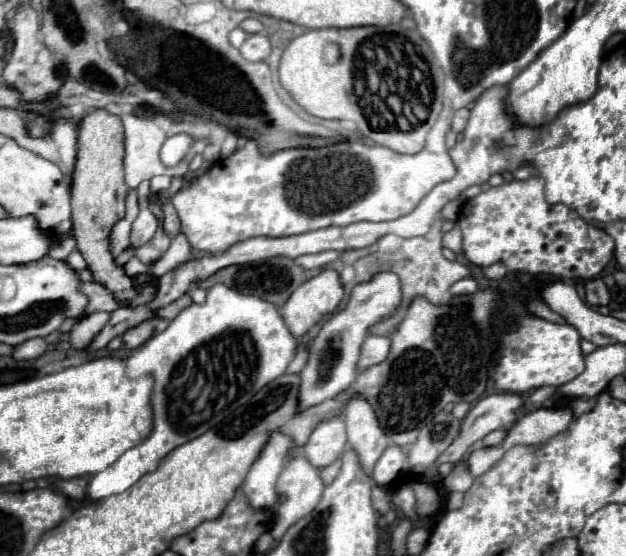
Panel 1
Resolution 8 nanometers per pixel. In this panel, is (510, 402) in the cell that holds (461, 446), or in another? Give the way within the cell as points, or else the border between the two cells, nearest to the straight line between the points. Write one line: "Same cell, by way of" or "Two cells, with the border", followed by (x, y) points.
Same cell, by way of (484, 423)

